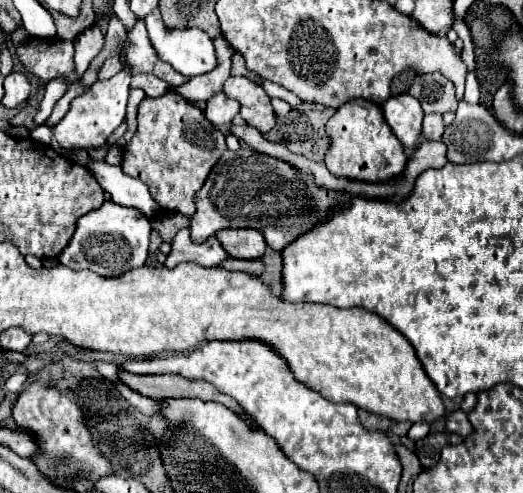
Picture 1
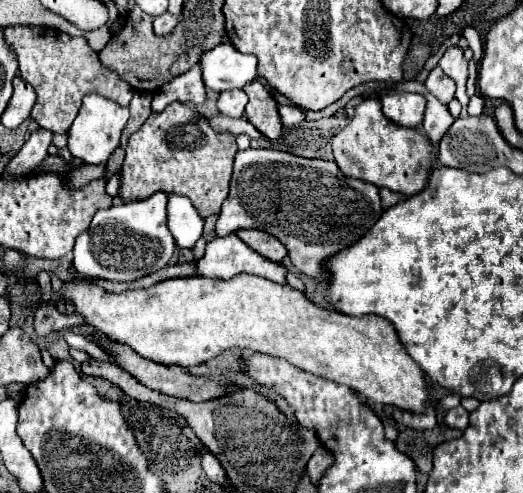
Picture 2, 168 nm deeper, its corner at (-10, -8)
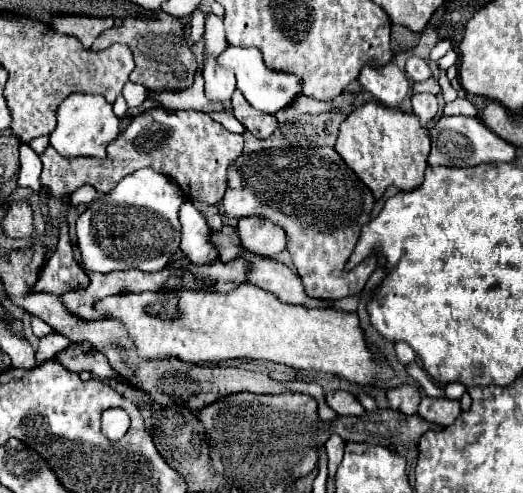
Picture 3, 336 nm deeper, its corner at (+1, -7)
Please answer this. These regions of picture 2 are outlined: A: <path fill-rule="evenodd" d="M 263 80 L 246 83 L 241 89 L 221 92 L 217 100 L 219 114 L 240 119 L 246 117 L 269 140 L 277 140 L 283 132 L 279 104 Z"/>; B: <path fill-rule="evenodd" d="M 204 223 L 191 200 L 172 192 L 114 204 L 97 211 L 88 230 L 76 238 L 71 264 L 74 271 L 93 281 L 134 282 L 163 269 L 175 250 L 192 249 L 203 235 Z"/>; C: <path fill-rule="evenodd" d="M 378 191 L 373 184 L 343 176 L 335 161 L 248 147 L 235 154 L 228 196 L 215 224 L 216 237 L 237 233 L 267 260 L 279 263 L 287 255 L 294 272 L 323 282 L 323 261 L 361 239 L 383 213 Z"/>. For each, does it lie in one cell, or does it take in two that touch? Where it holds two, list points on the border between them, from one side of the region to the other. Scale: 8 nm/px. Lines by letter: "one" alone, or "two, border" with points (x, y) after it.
A: two, border (241, 88), (248, 98), (244, 108), (245, 116)
B: two, border (167, 193), (165, 195), (166, 224), (177, 249)
C: two, border (238, 233), (242, 228), (265, 230), (280, 241), (285, 247), (287, 254)

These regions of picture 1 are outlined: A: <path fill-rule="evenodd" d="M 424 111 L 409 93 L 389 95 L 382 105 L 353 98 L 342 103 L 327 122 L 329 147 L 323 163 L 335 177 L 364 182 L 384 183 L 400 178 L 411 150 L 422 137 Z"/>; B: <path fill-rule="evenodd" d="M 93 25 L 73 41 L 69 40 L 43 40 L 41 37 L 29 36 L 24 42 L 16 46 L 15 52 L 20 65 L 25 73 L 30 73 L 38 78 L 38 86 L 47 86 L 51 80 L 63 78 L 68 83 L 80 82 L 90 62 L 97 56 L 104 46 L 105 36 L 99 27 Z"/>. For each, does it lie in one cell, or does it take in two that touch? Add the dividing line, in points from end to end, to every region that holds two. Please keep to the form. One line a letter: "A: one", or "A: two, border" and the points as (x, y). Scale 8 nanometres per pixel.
A: two, border (381, 105), (381, 112), (391, 131), (409, 150)
B: two, border (73, 41), (74, 69), (81, 75)

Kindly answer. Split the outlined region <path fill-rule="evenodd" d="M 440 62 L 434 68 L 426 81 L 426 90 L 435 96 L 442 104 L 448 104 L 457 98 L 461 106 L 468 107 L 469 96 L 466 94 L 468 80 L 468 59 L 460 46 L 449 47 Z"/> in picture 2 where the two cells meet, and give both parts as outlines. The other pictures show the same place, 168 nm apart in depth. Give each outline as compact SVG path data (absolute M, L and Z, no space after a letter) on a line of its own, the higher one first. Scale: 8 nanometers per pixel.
M460 46L449 47L445 52L437 66L442 69L446 76L454 80L455 98L460 101L462 107L467 108L469 103L469 96L466 94L466 81L469 75L468 59L465 58L464 50Z
M436 66L430 72L428 78L423 83L426 86L426 90L447 107L454 100L456 93L455 82L449 76L446 76L439 66Z

